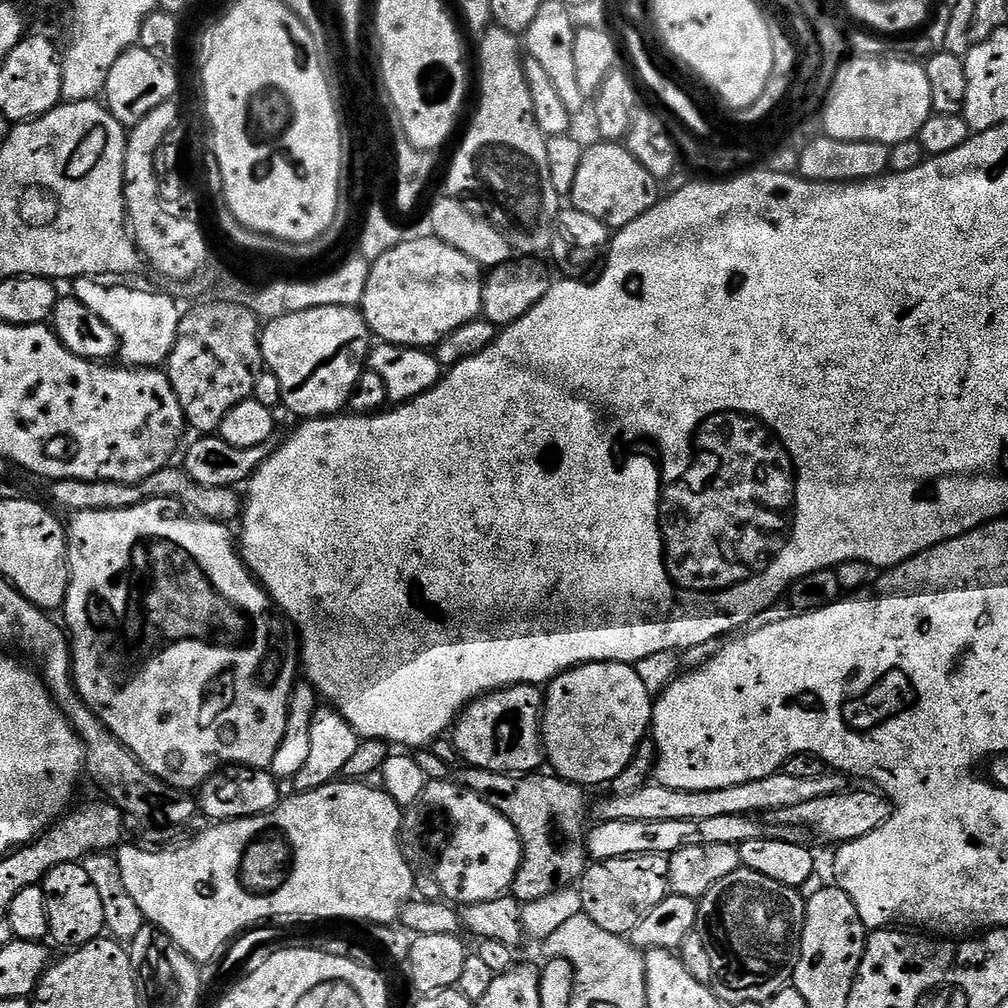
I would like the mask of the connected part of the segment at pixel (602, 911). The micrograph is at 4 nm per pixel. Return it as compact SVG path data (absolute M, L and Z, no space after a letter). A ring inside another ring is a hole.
M623 856L613 860L589 863L578 881L578 891L584 907L583 915L589 916L602 930L627 937L670 894L668 887L668 857Z

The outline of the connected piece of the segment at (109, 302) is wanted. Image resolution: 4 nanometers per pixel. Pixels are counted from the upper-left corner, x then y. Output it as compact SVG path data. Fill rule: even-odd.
M98 274L81 276L73 281L75 299L86 304L92 312L96 312L104 321L112 317L109 324L116 329L122 347L118 356L125 365L134 368L160 368L171 357L182 331L182 312L172 296L164 292L151 292L132 281L131 275L115 276L114 274Z

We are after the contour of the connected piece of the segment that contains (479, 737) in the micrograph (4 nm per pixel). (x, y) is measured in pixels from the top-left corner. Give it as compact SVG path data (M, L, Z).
M515 684L479 696L478 699L459 717L458 723L451 729L452 744L458 755L464 759L465 765L518 776L521 774L536 774L545 767L546 753L544 751L544 733L542 721L546 707L546 692L543 687L534 684Z

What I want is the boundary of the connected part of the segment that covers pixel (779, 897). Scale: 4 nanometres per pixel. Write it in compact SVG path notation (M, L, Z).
M743 866L727 878L722 878L722 882L718 882L718 886L710 889L699 901L700 915L706 921L708 948L715 975L718 980L720 976L721 982L737 996L737 1001L764 1004L792 984L792 975L800 957L805 903L797 889L782 886L782 882L774 882L774 878L766 878Z

